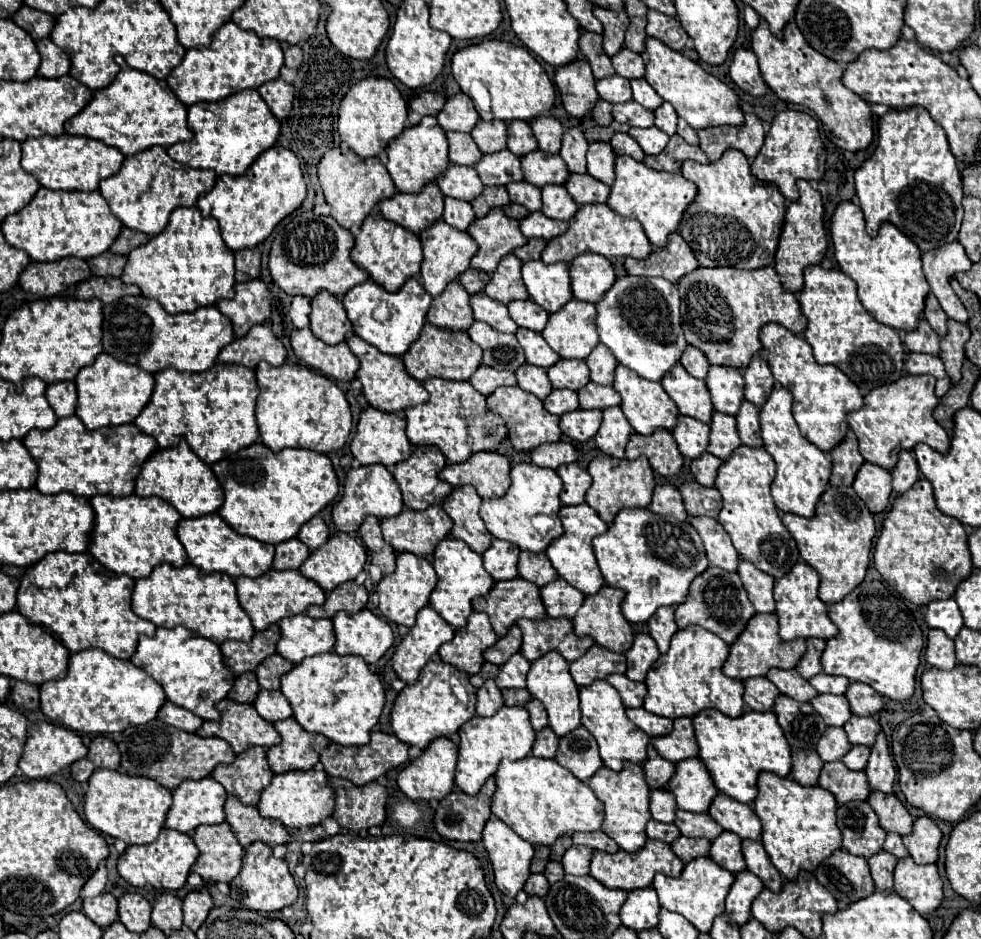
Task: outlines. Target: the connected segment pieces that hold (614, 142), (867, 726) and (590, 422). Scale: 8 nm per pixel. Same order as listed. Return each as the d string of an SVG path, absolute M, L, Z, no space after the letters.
M615 133L611 139L611 147L613 147L615 155L629 155L635 161L643 161L643 157L645 157L641 147L637 147L637 141L633 141L627 133Z
M851 715L851 719L843 725L843 729L847 731L847 737L849 737L849 741L853 745L873 747L875 737L881 731L881 725L873 717L857 717L857 715Z
M577 409L567 415L561 415L561 431L575 439L575 441L587 441L595 435L595 431L601 427L601 411L585 411Z

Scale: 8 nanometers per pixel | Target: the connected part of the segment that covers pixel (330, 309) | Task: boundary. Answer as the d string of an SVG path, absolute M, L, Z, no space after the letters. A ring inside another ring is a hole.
M327 291L311 299L311 331L327 345L339 345L353 333L353 325L345 315L343 303Z

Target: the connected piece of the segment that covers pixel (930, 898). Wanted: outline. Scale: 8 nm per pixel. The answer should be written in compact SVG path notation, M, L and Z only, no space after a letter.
M911 857L899 859L893 889L923 917L935 911L943 901L943 881L937 865L917 865Z

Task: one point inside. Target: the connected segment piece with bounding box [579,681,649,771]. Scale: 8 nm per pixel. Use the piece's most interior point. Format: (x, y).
(602, 712)

